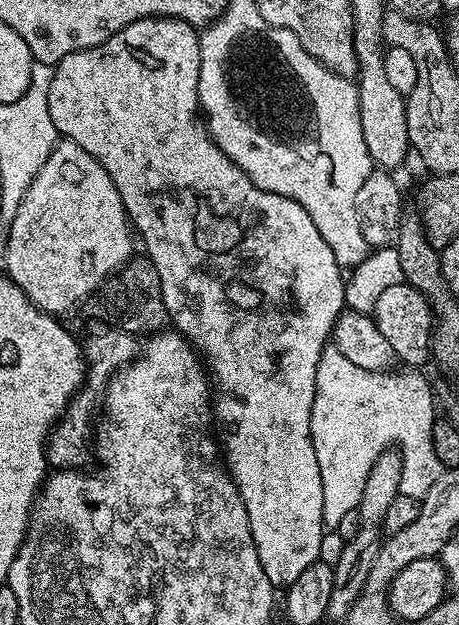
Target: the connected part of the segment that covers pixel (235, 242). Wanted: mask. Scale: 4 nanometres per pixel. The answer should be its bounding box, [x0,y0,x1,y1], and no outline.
[47,18,345,588]

